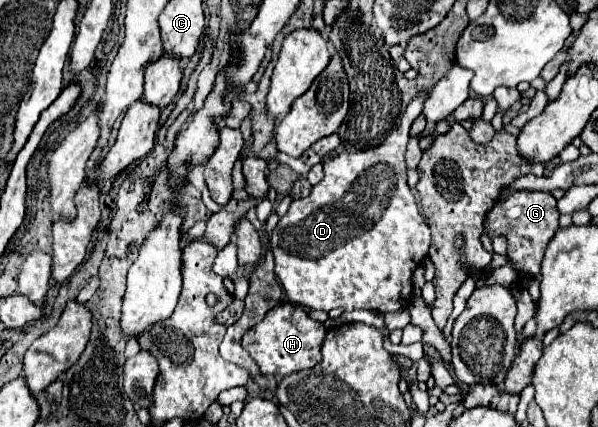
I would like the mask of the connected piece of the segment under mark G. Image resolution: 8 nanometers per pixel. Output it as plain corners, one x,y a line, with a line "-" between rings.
515,192
513,196
501,198
499,204
485,218
485,230
489,232
489,236
503,234
507,238
509,242
507,254
521,276
539,274
543,252
549,240
555,236
557,228
559,228
557,200
549,192

